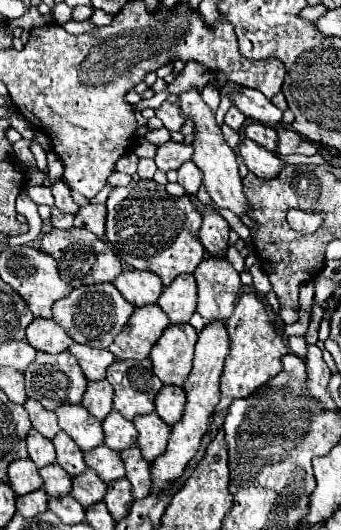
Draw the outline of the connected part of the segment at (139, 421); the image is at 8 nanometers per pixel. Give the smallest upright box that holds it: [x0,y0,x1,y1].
[134,414,170,462]

